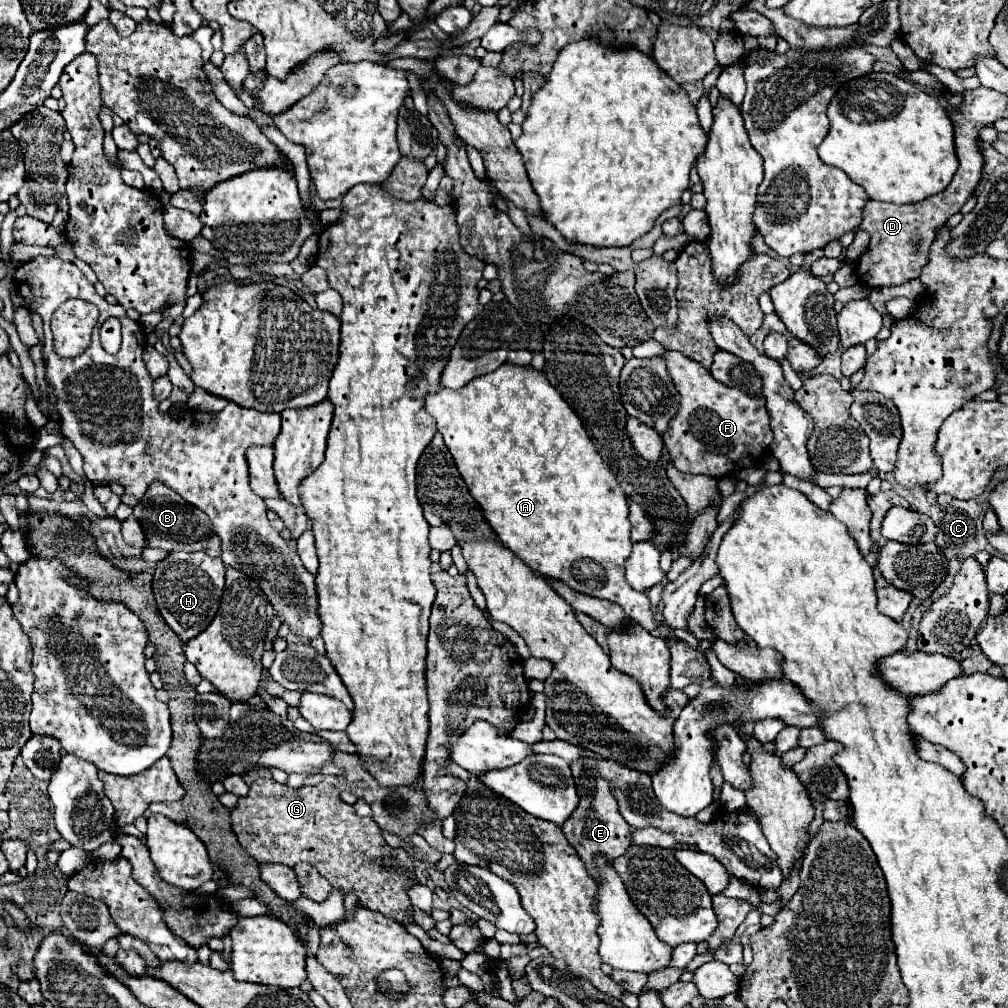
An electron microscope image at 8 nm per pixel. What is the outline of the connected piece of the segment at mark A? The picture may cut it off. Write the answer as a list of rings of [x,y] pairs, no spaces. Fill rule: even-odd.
[[[504,362],[498,370],[484,374],[482,378],[474,378],[474,382],[470,382],[466,388],[462,390],[440,390],[438,394],[430,394],[426,396],[426,412],[430,416],[436,418],[436,428],[438,432],[444,436],[444,444],[450,450],[470,494],[474,496],[474,500],[478,502],[478,506],[482,508],[482,514],[486,518],[486,522],[492,526],[492,530],[496,532],[498,540],[510,548],[520,560],[524,560],[534,572],[538,572],[544,578],[552,578],[552,580],[560,580],[564,584],[568,584],[572,590],[586,594],[586,596],[594,596],[594,598],[602,598],[608,602],[614,602],[618,606],[624,608],[624,612],[632,618],[632,622],[640,624],[642,628],[646,628],[648,632],[658,628],[658,620],[652,614],[652,606],[650,606],[650,598],[642,592],[636,592],[628,586],[626,576],[624,576],[624,562],[628,560],[630,552],[632,552],[632,540],[630,540],[630,520],[628,520],[628,500],[622,492],[622,488],[616,482],[616,476],[612,474],[610,466],[602,460],[602,456],[598,454],[594,442],[590,440],[588,432],[584,430],[580,418],[574,414],[574,410],[564,402],[564,398],[554,390],[554,386],[548,384],[546,376],[534,368],[522,368],[510,362]]]

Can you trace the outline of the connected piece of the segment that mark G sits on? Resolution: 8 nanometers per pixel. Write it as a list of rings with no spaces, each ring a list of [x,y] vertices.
[[[258,778],[246,798],[238,800],[238,806],[232,810],[234,834],[240,846],[256,860],[256,862],[280,862],[286,866],[294,866],[298,862],[308,862],[318,868],[318,872],[332,884],[332,888],[340,888],[344,892],[354,890],[358,894],[358,902],[368,906],[374,912],[386,914],[396,922],[412,920],[410,914],[410,898],[406,890],[416,884],[414,862],[402,848],[392,848],[380,834],[378,824],[368,818],[358,818],[354,808],[340,800],[340,792],[330,782],[322,782],[316,786],[290,788],[278,784],[272,778]]]

